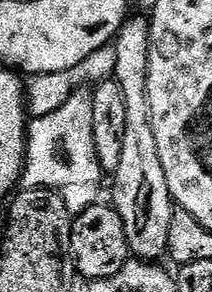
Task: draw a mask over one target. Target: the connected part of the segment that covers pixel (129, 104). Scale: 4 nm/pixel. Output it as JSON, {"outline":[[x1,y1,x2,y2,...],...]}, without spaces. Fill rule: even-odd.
{"outline":[[146,16,132,20,123,26,119,36,113,44,117,51,117,67,113,74,119,90,123,92,123,108,127,110,127,126,123,132,123,154,121,163,113,175,113,181,119,190,115,193,113,204,121,219,125,223,125,231,129,239,129,247,132,254,140,261,160,260,159,256,168,252,169,227,173,223,173,215,177,212,175,200,171,198,169,191,169,179,165,179,165,167,161,167,161,159,157,155,157,143,153,139,153,127,151,126,151,108,147,98,147,80,149,79,149,65,151,63,151,26]]}

